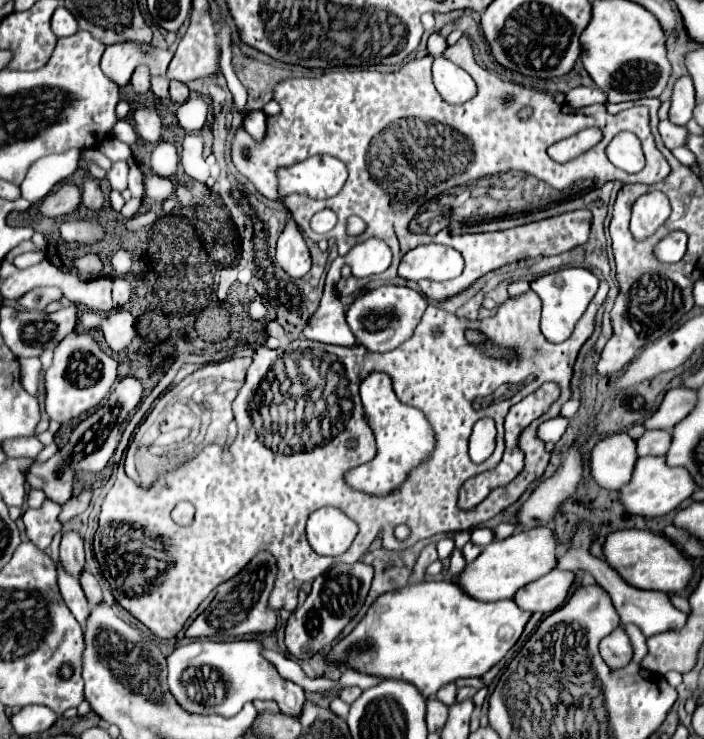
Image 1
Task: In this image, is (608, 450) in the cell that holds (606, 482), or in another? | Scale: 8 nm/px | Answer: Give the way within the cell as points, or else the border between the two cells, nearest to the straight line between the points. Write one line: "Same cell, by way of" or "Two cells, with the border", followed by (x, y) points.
Same cell, by way of (602, 466)

